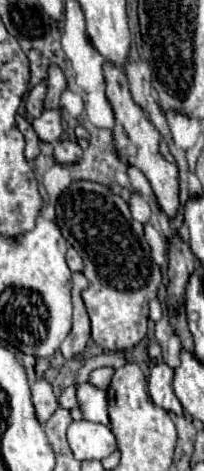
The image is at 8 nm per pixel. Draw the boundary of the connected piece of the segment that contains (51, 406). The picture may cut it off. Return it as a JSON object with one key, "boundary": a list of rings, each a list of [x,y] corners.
{"boundary":[[[38,379],[32,385],[32,403],[36,407],[36,415],[40,423],[44,423],[58,409],[58,401],[52,391],[52,385],[46,379]]]}

